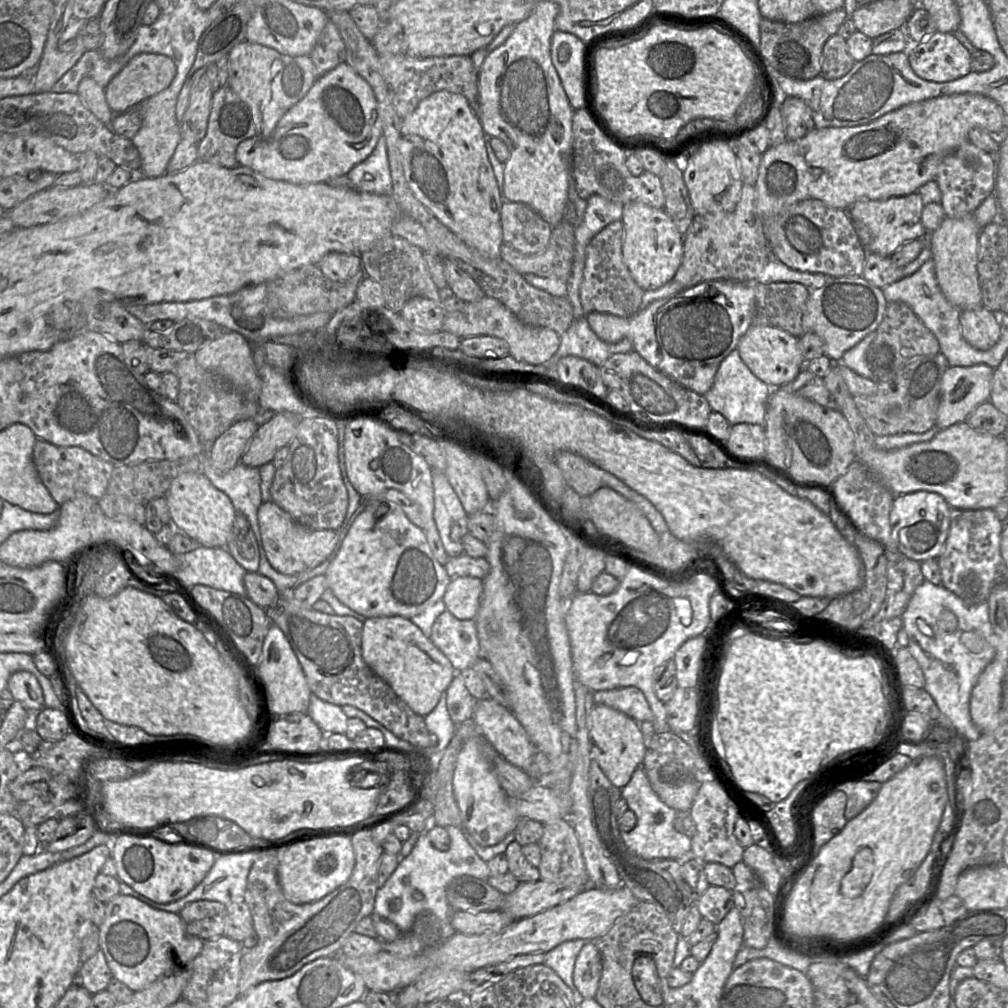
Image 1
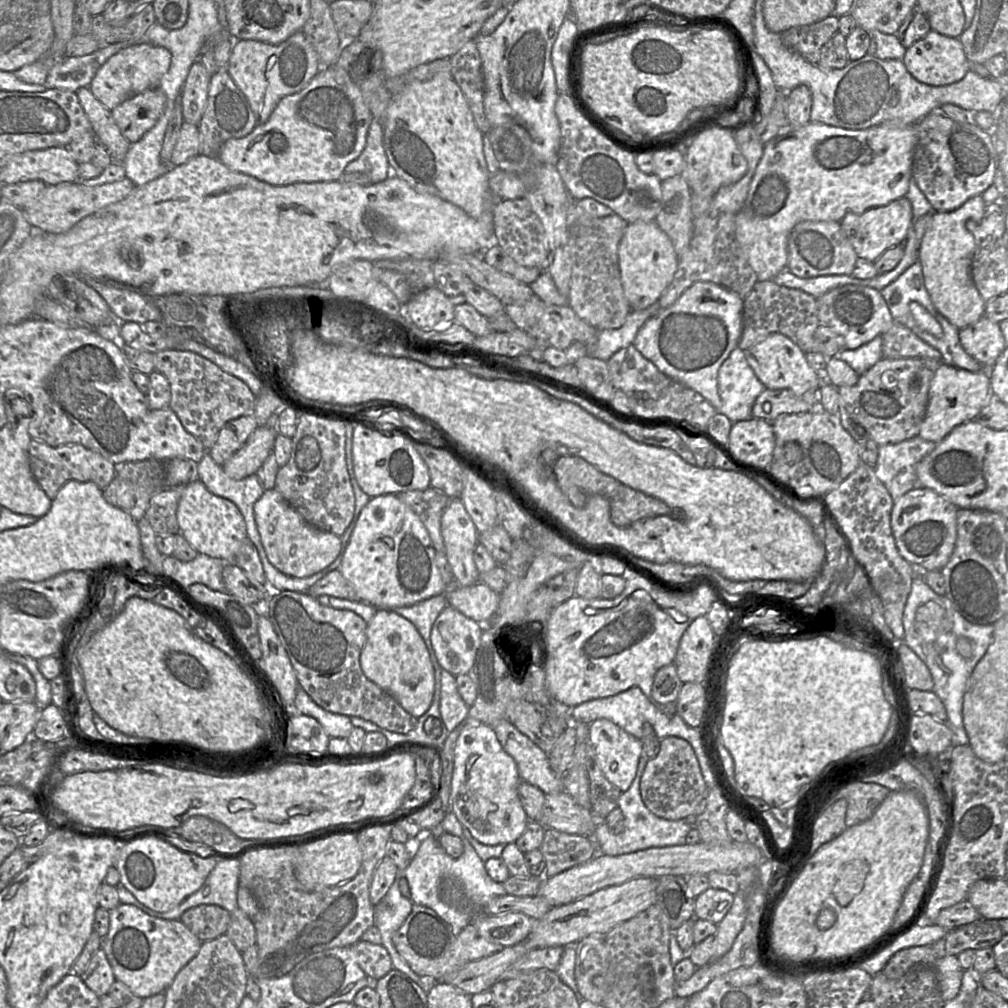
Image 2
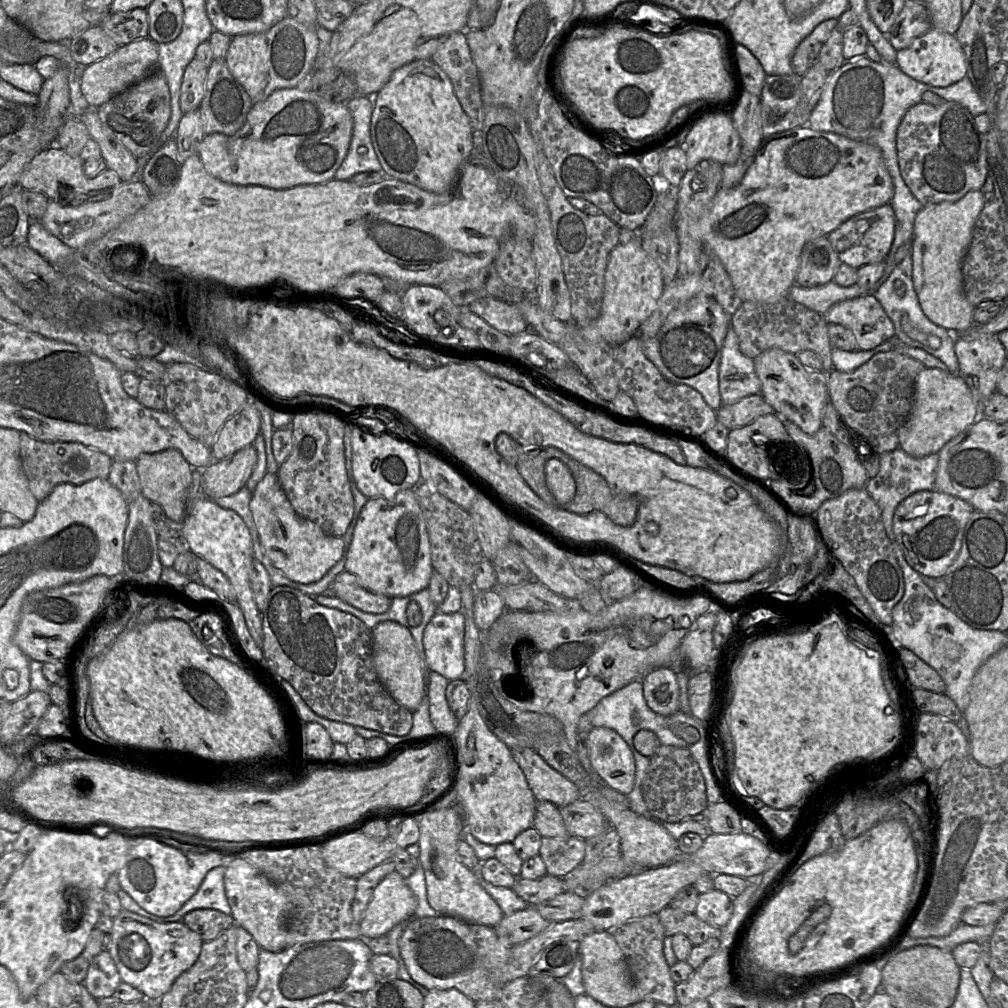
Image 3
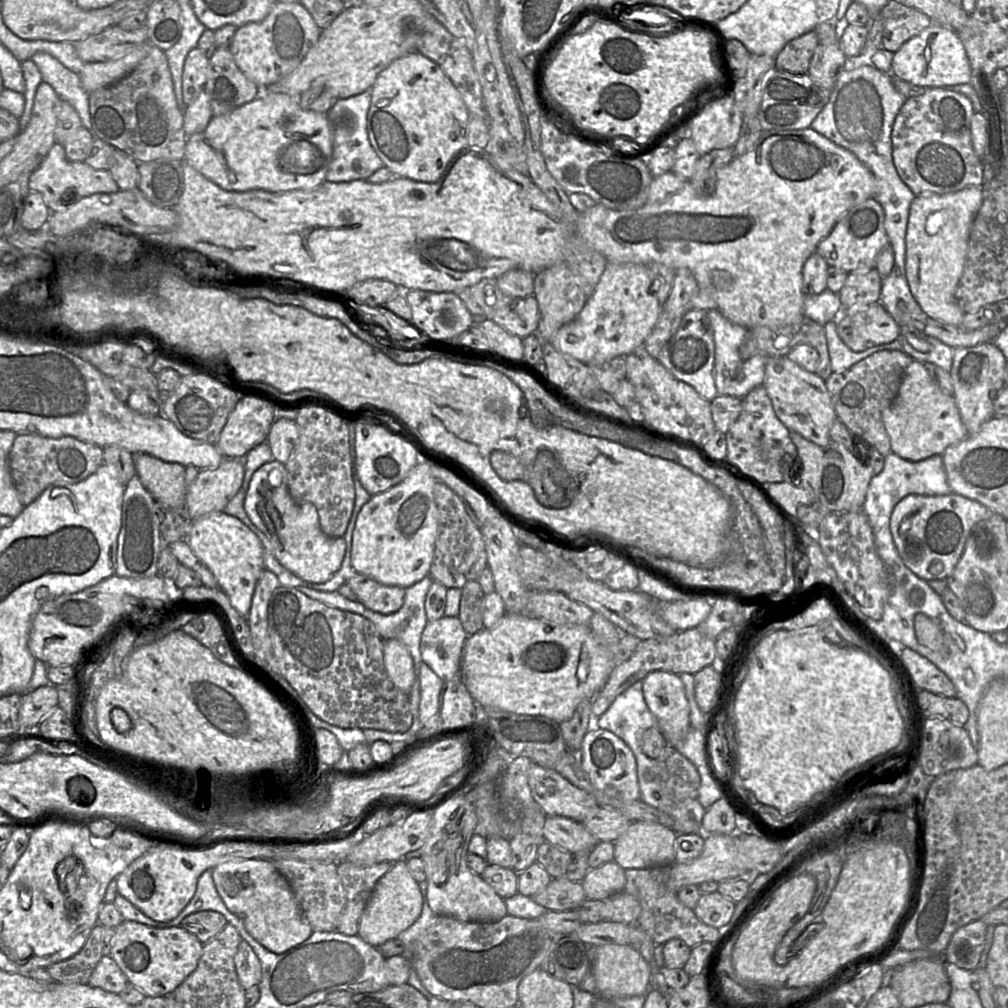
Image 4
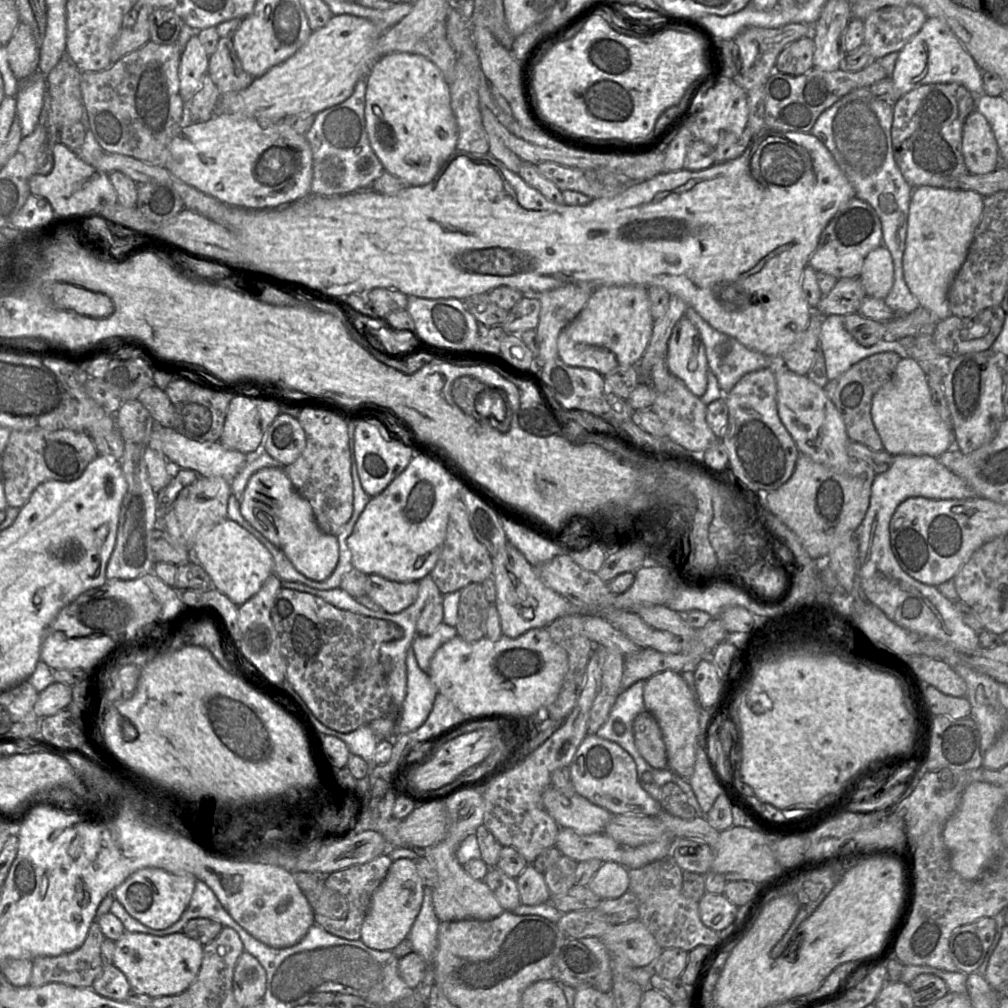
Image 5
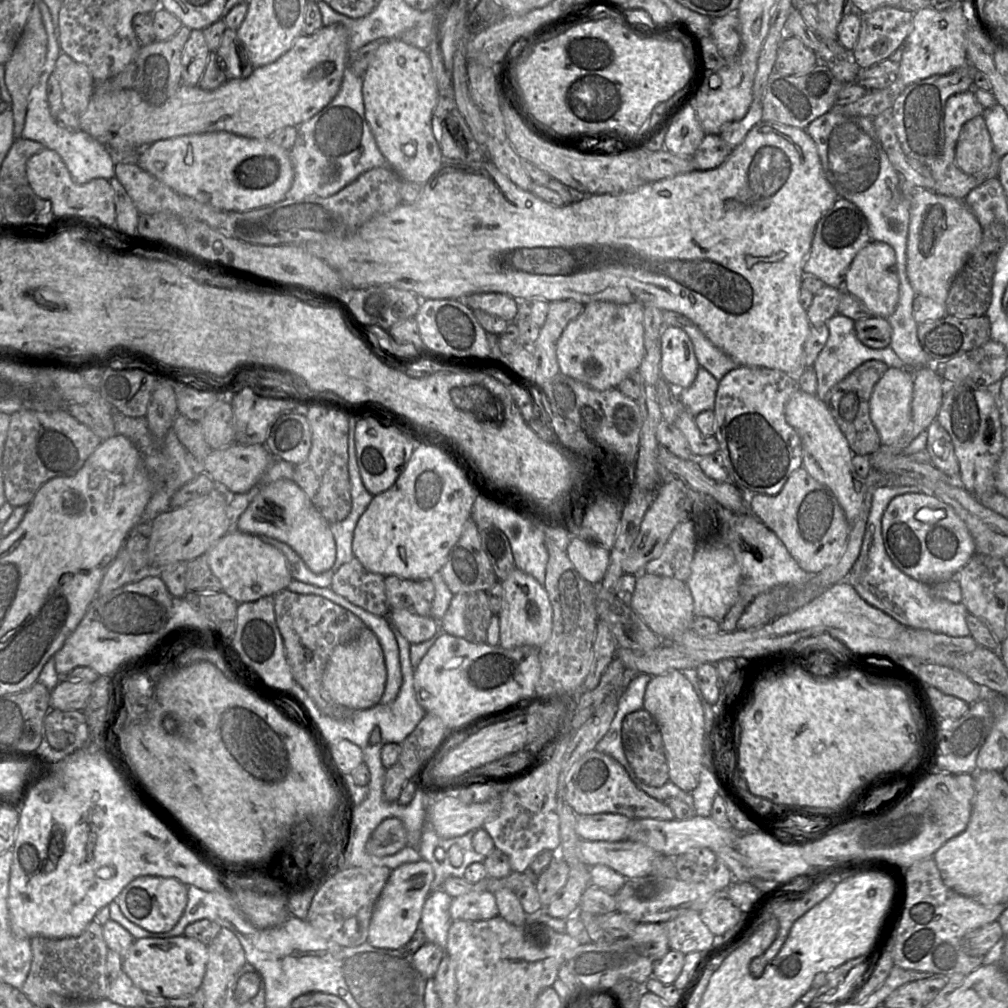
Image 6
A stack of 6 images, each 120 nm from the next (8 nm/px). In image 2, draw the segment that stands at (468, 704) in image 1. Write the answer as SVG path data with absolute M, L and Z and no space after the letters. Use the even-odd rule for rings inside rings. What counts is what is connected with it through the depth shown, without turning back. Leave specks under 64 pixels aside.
M441 672L440 714L448 732L452 732L468 716L469 707L457 691L456 676Z

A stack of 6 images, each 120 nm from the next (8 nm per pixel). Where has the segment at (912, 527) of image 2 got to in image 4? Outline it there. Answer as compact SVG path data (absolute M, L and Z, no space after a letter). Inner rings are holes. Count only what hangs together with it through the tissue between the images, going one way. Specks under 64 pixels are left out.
M955 493L938 496L910 494L894 507L890 531L900 558L912 573L926 582L945 580L957 565L973 526L993 514L981 503ZM934 561L943 564L943 570L937 575L929 571Z

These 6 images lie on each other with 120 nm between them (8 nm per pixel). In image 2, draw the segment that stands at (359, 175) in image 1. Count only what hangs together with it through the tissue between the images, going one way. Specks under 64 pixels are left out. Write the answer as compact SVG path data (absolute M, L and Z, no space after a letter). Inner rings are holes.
M373 117L364 150L358 158L346 166L345 172L365 173L371 183L382 182L392 175L383 146L383 128L379 118Z

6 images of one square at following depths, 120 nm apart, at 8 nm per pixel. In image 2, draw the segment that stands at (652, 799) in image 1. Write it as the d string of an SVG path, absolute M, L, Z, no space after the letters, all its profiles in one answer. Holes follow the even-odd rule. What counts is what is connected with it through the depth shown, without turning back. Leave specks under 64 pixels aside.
M642 753L636 776L628 790L622 792L618 799L618 808L622 811L625 829L621 834L614 834L604 821L599 821L594 831L593 841L598 852L618 856L654 847L665 847L686 844L686 836L693 826L684 819L668 820L653 814L643 803L640 792L641 777L649 758Z

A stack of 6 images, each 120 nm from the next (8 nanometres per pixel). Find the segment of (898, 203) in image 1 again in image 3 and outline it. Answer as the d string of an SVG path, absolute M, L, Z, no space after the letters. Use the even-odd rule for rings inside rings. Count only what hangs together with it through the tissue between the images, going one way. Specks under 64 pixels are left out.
M888 203L849 218L829 233L827 238L842 263L859 269L868 264L886 261L895 237L895 229L895 213Z

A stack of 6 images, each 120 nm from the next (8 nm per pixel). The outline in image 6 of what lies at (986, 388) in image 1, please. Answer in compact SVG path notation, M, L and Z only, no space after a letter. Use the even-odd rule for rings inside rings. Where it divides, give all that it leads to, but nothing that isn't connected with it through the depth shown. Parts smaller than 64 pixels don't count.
M888 368L874 386L869 402L870 418L883 446L897 442L905 433L911 418L911 406L914 390L914 374L904 368Z

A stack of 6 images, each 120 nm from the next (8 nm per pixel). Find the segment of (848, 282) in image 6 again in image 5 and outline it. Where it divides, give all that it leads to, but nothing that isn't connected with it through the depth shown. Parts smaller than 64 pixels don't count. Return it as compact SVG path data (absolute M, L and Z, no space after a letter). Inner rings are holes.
M884 245L866 256L858 279L866 296L883 300L888 295L894 282L894 266L890 251Z

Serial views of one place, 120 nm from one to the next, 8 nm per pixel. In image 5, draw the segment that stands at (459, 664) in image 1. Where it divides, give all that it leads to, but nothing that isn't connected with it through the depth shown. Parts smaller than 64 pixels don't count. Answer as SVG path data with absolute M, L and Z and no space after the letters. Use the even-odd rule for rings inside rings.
M441 623L431 635L417 636L412 643L412 649L419 668L428 674L430 662L435 652L457 635L456 627Z

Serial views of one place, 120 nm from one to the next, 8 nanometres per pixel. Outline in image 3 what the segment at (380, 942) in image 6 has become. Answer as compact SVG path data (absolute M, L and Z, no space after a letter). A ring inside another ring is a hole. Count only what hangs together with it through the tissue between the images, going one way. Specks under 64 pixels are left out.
M398 872L388 874L375 888L360 922L361 938L387 935L397 924L411 918L417 898Z

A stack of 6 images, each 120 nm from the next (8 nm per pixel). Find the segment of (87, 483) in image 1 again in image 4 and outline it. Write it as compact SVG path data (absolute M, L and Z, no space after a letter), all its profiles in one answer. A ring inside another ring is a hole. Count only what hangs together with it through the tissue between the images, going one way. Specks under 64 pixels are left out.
M18 434L8 455L11 478L24 507L35 501L50 485L81 482L95 473L102 464L103 448L70 436L47 438Z

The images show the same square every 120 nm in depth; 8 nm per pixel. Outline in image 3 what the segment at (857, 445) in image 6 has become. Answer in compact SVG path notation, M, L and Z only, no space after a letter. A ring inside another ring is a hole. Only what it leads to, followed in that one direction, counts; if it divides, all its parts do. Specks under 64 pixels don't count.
M896 350L878 352L852 372L833 369L828 375L829 401L846 425L864 437L882 454L899 447L898 431L914 404L916 379L925 366Z

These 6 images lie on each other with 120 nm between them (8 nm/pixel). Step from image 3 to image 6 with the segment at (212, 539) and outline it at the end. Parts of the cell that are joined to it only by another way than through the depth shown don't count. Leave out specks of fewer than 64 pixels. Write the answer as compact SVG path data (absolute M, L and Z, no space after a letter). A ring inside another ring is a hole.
M231 529L204 555L212 573L220 581L222 591L236 603L253 602L265 596L274 596L276 593L287 589L293 580L289 562L284 554L274 546L261 541L257 535Z

